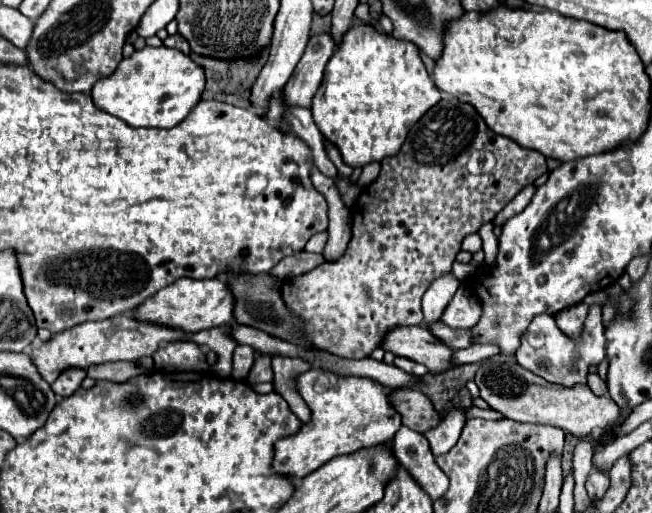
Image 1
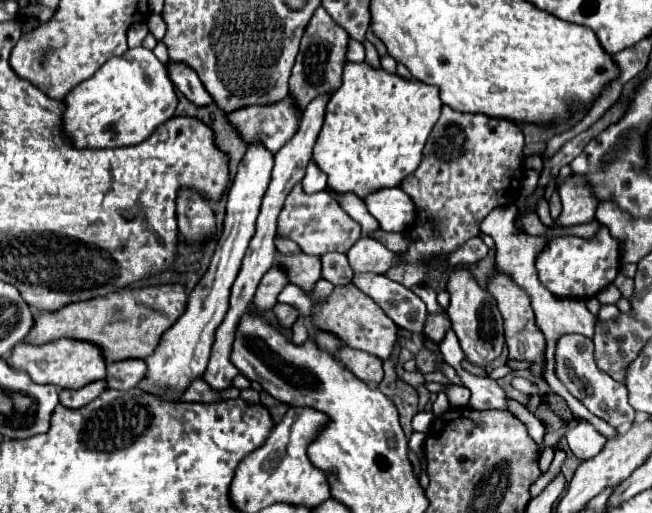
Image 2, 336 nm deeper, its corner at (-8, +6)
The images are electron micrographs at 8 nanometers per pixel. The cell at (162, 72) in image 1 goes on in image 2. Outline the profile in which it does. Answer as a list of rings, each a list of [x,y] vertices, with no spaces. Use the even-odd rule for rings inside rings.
[[[139,46],[105,62],[89,80],[65,96],[65,104],[65,132],[75,146],[117,148],[143,142],[157,126],[173,118],[179,100],[167,66],[151,50]]]

